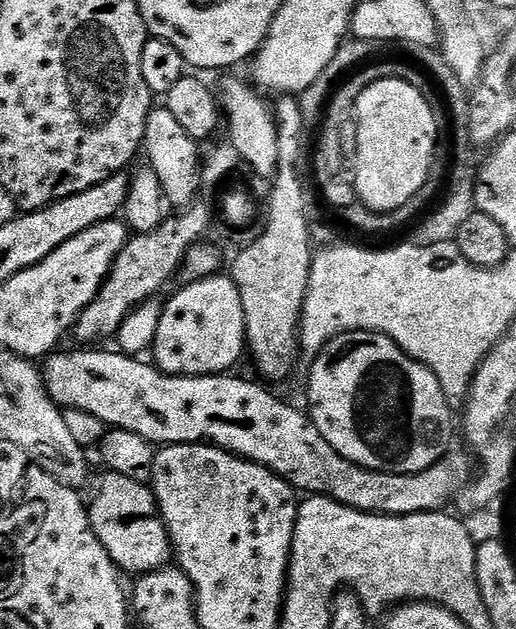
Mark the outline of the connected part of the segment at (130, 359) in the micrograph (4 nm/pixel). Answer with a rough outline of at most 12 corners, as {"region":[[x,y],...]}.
{"region":[[57,350],[44,388],[153,446],[210,443],[359,512],[447,509],[450,450],[414,474],[342,458],[307,411],[236,374]]}

